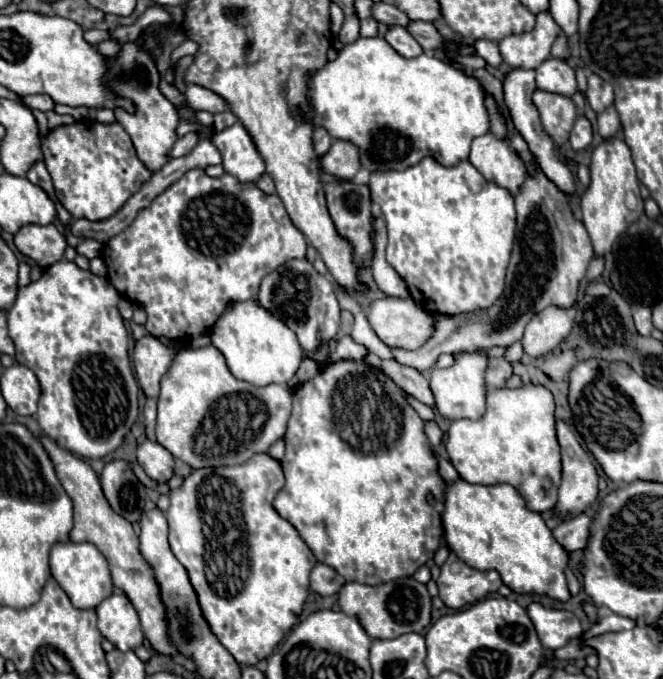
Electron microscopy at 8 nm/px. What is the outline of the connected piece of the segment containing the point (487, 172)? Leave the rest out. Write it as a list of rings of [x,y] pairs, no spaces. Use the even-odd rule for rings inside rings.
[[[486,133],[472,141],[472,151],[468,161],[496,185],[508,189],[512,195],[520,191],[520,185],[526,181],[526,167],[516,155],[510,139],[492,137]]]

